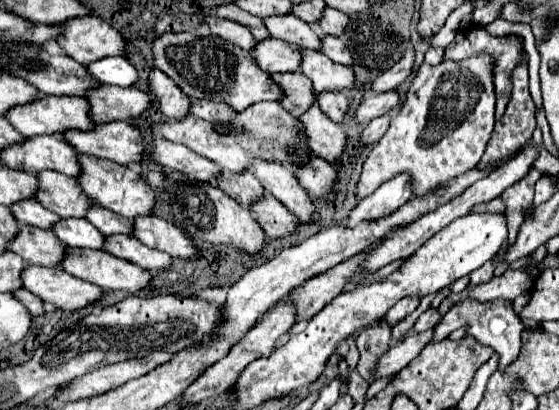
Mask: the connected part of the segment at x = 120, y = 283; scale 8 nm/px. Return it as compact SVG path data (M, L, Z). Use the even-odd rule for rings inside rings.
M66 247L64 251L64 257L60 259L58 267L62 267L66 273L78 277L78 279L84 279L88 283L94 283L102 289L112 289L112 291L126 291L126 293L136 293L140 289L144 289L148 285L148 281L152 279L152 275L126 261L126 259L120 259L120 257L114 257L106 251L100 251L100 249L82 249L82 247Z

